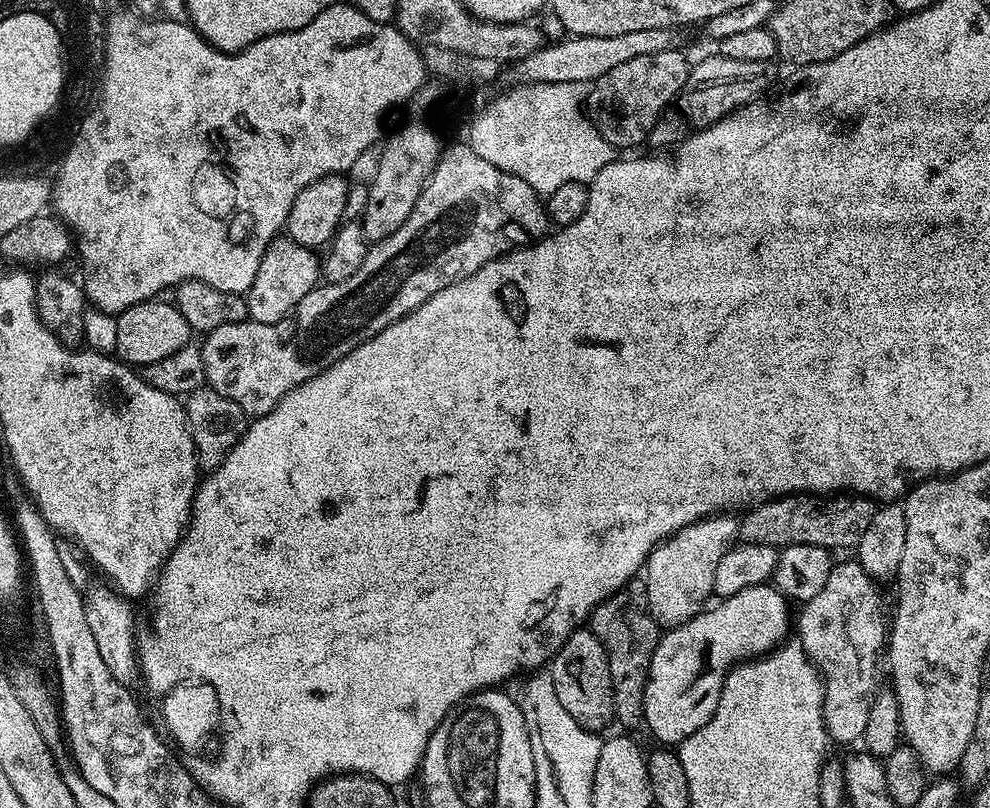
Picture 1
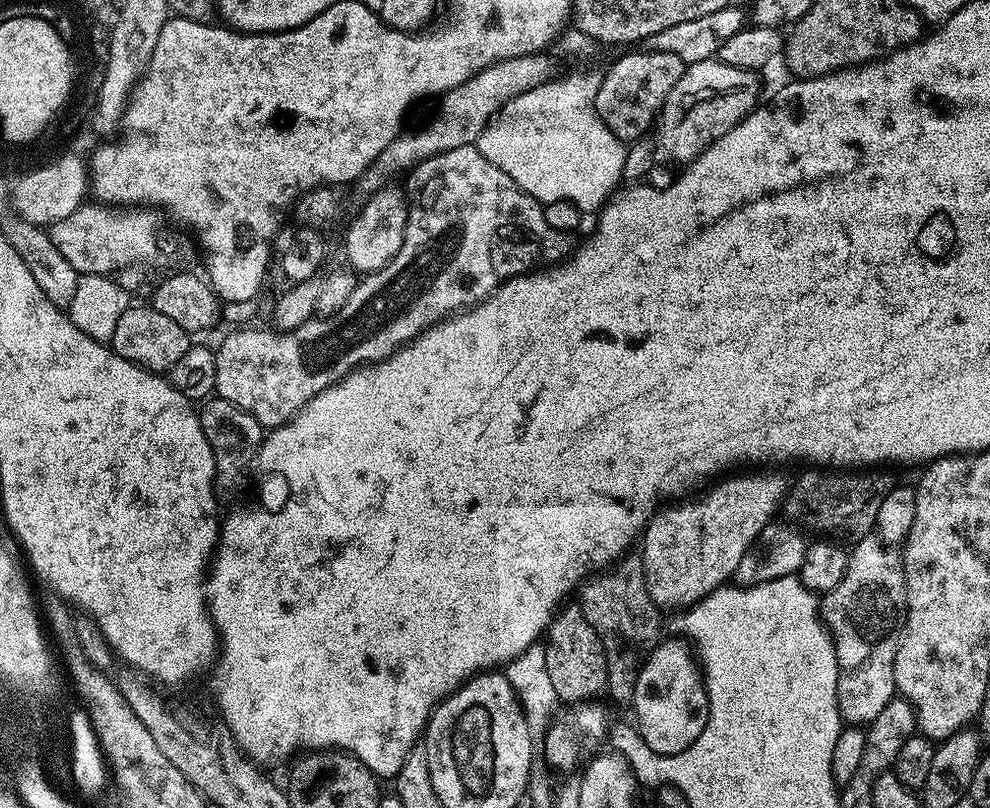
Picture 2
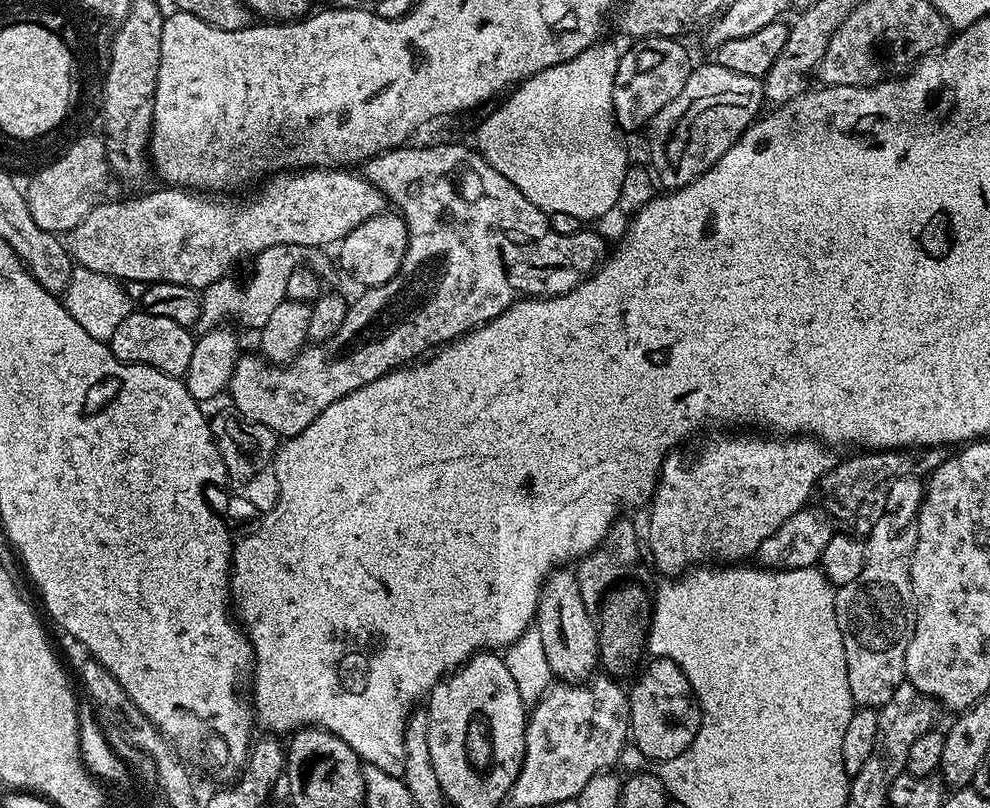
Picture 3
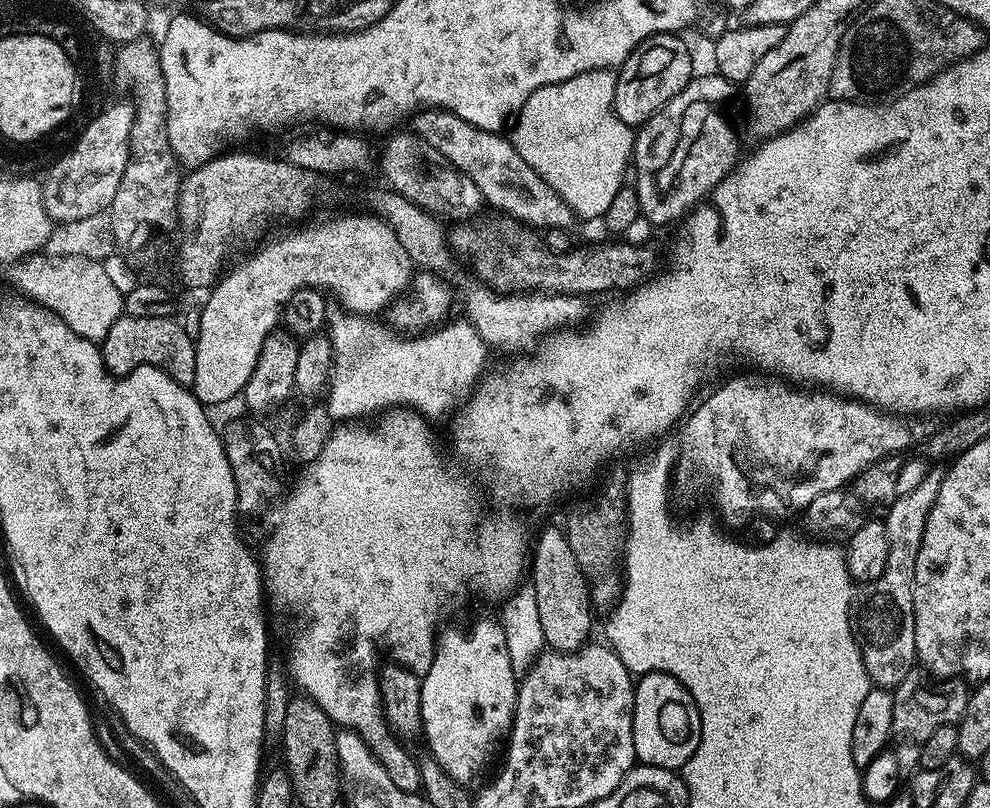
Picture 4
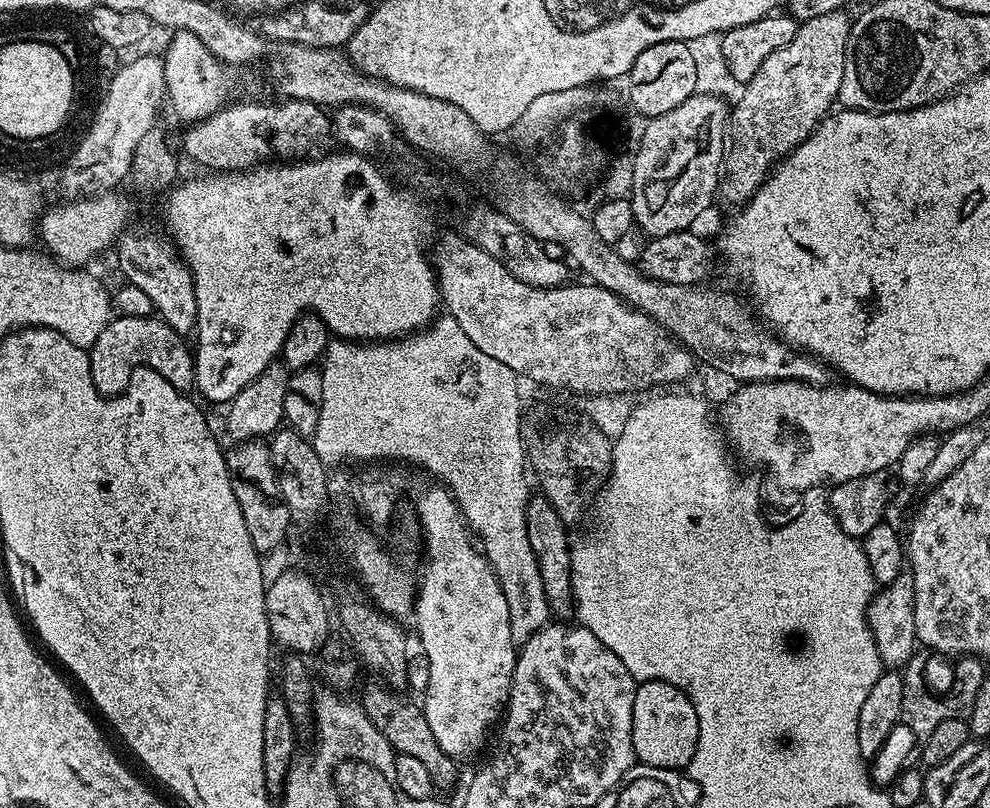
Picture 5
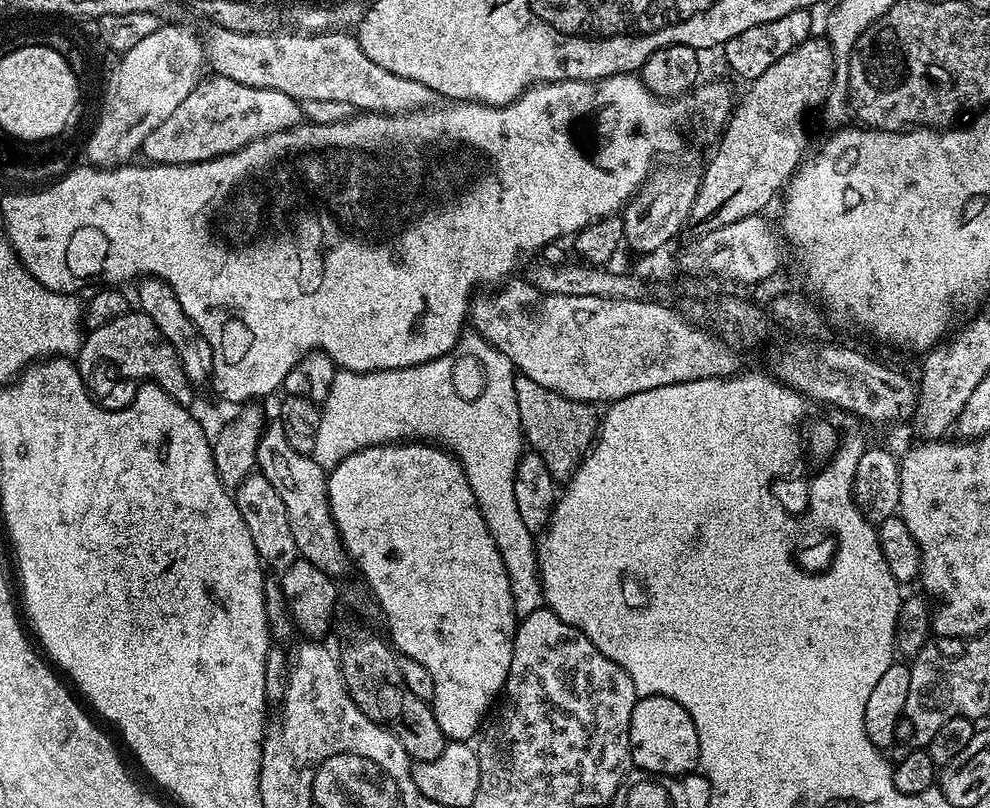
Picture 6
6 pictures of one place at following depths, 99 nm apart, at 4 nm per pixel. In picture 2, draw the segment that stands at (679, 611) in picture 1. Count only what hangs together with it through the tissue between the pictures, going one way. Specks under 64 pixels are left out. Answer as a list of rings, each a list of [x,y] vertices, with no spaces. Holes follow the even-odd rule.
[[[736,476],[733,480],[728,479],[721,479],[712,486],[717,488],[709,487],[709,492],[701,500],[665,507],[648,521],[648,527],[642,533],[642,581],[660,610],[687,610],[716,588],[727,585],[736,575],[742,554],[746,554],[761,530],[775,517],[772,515],[775,512],[777,515],[786,495],[786,480],[780,476]]]

